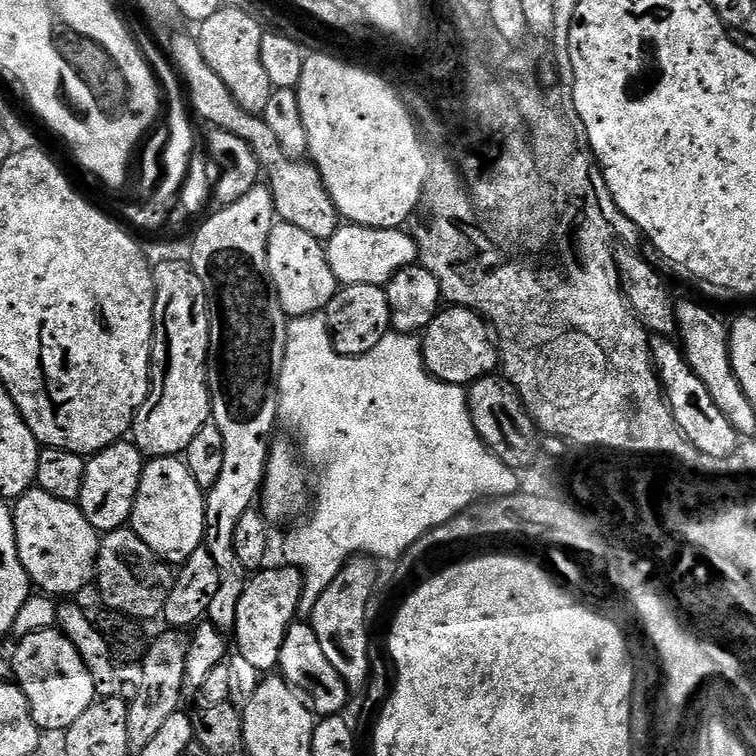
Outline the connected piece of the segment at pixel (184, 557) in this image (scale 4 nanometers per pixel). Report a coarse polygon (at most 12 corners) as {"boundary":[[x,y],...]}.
{"boundary":[[149,459],[130,527],[182,566],[204,543],[205,489],[183,459]]}

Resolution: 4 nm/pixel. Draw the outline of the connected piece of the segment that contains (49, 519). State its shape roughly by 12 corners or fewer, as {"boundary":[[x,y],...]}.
{"boundary":[[33,486],[11,513],[29,581],[93,583],[102,536],[79,503]]}

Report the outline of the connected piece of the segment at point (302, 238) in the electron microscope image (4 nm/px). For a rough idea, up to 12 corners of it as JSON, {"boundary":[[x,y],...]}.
{"boundary":[[273,223],[268,275],[285,316],[323,313],[338,290],[325,245]]}

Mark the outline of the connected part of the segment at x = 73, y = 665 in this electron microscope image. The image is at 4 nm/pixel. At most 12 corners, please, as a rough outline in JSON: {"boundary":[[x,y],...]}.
{"boundary":[[56,628],[19,637],[10,663],[34,722],[63,733],[98,699]]}

